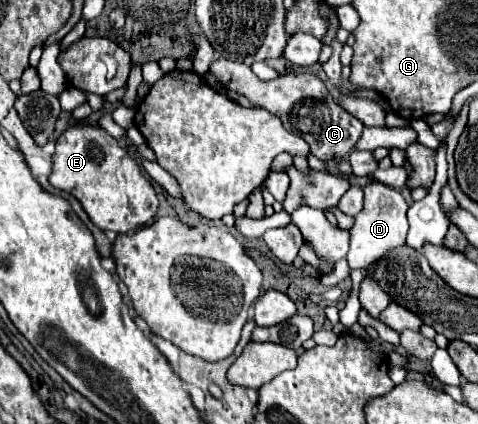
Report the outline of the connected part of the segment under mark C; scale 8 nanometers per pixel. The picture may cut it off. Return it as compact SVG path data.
M218 58L210 72L226 86L226 90L234 90L244 94L254 106L266 108L268 112L276 114L284 128L302 136L312 154L316 158L320 158L322 162L328 160L342 160L346 158L346 154L350 154L356 146L356 142L362 136L364 124L356 118L350 116L344 108L340 108L338 102L334 102L334 98L330 96L326 84L314 76L314 74L282 74L276 80L270 82L262 82L256 78L256 74L250 70L250 66L242 64L242 62L230 62L224 58Z

